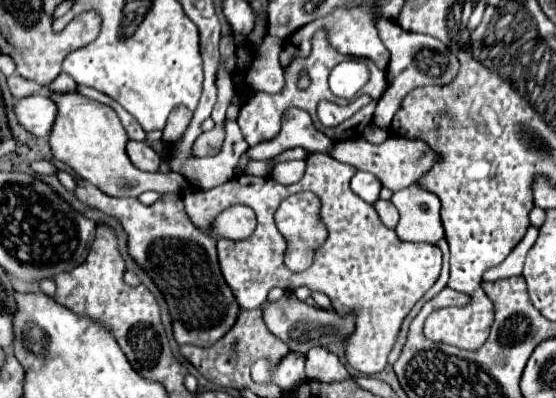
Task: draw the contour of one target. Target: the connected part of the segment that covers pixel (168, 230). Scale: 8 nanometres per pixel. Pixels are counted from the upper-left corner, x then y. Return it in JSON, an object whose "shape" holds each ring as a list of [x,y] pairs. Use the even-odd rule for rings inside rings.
{"shape":[[[86,184],[82,188],[76,188],[76,198],[106,216],[118,218],[122,230],[126,232],[128,254],[138,266],[148,272],[156,288],[162,292],[164,302],[168,304],[174,340],[178,342],[178,346],[212,346],[232,328],[240,308],[222,278],[216,258],[216,242],[222,238],[248,238],[256,228],[256,216],[252,208],[226,208],[208,228],[200,228],[190,222],[184,210],[182,194],[178,192],[162,194],[160,200],[144,206],[136,198],[112,198],[94,188],[92,184]]]}

